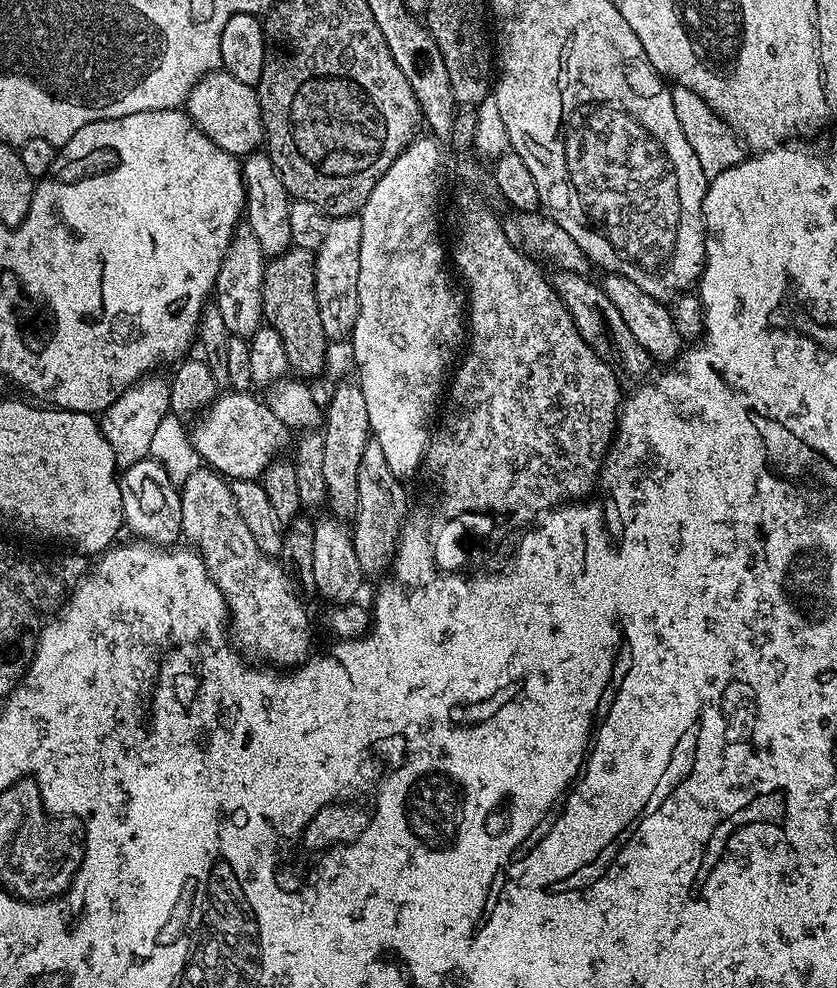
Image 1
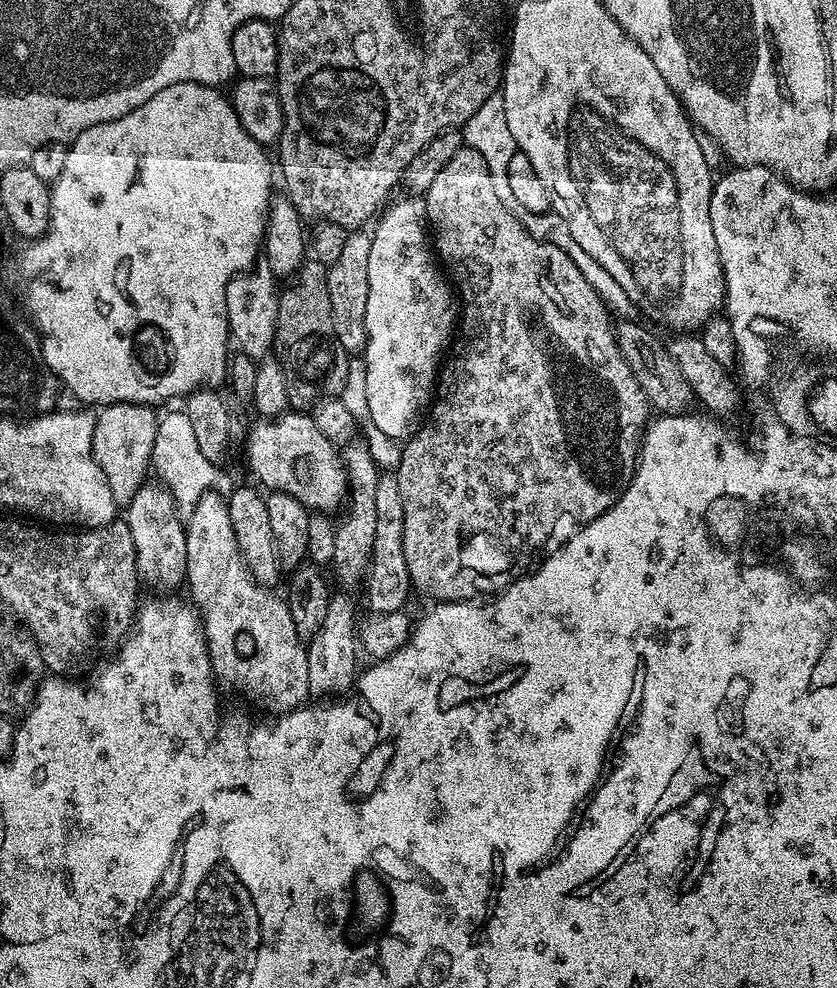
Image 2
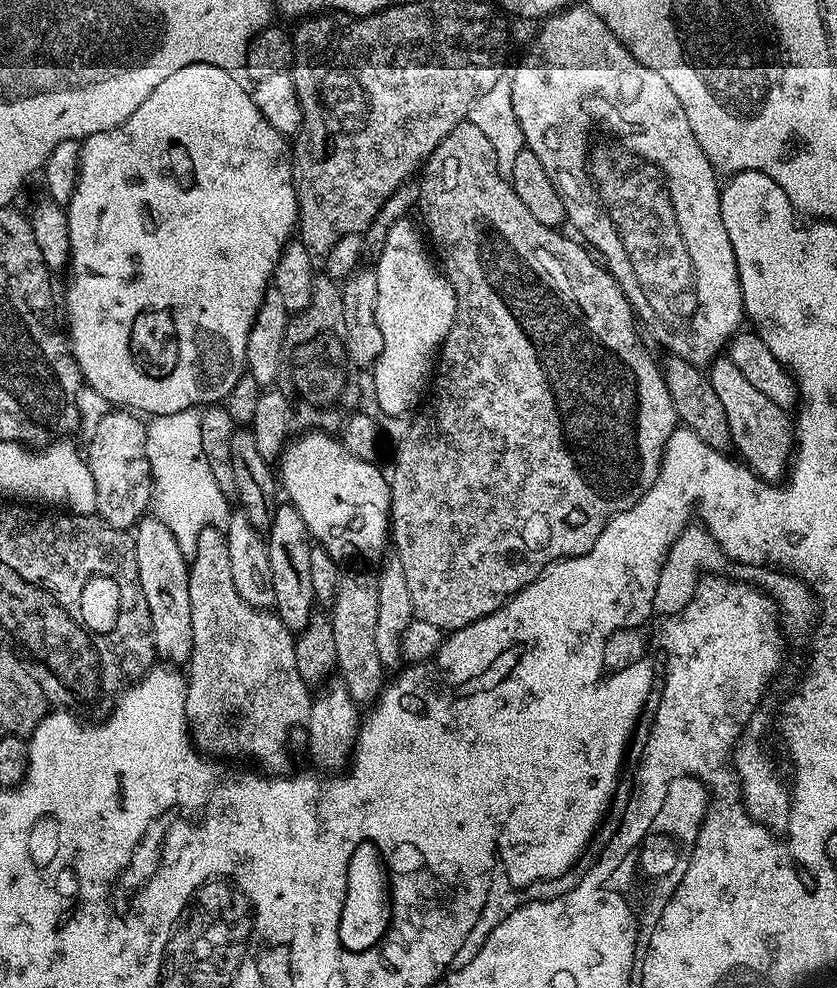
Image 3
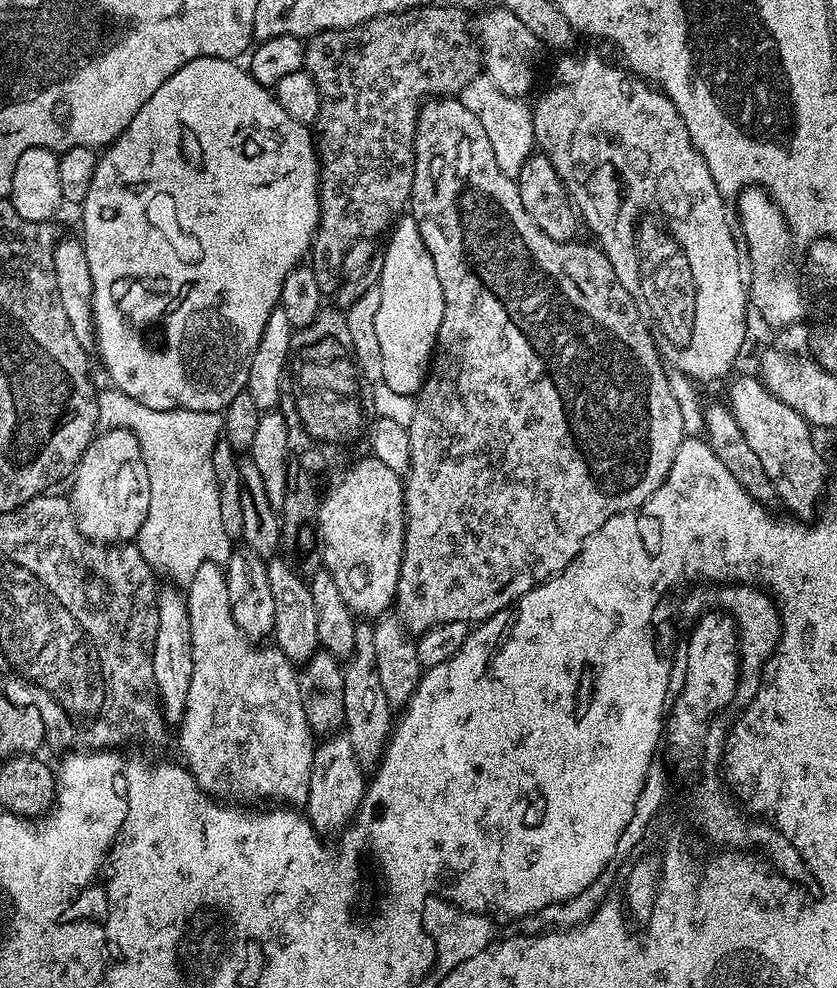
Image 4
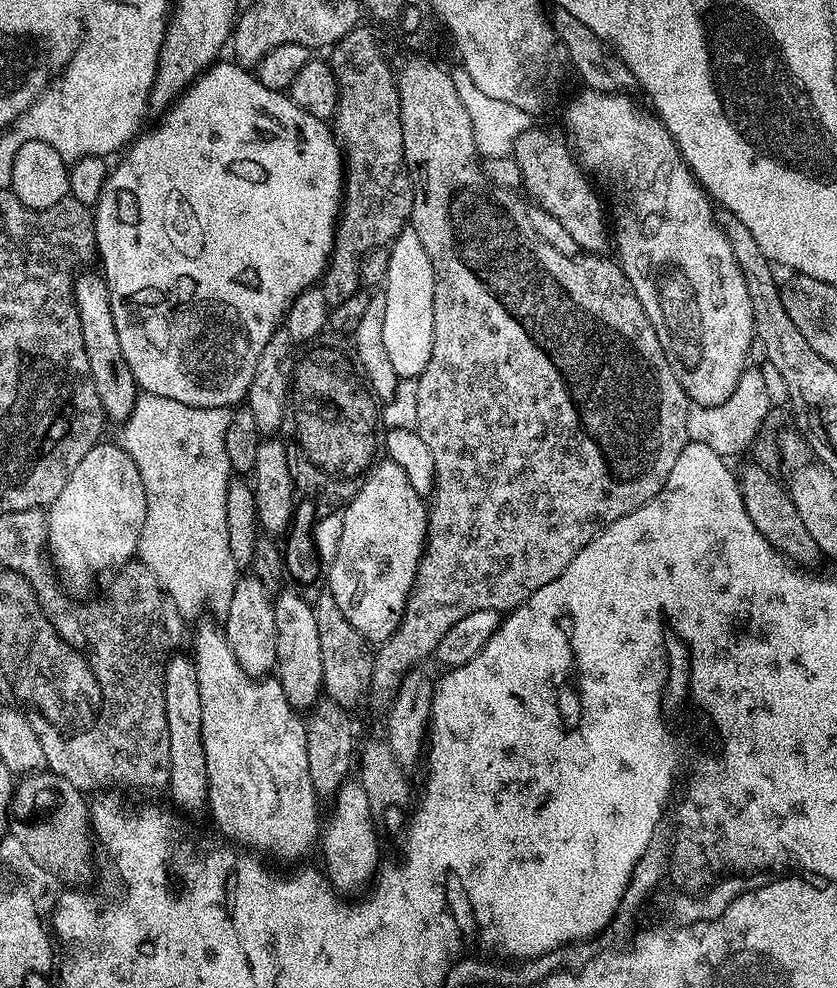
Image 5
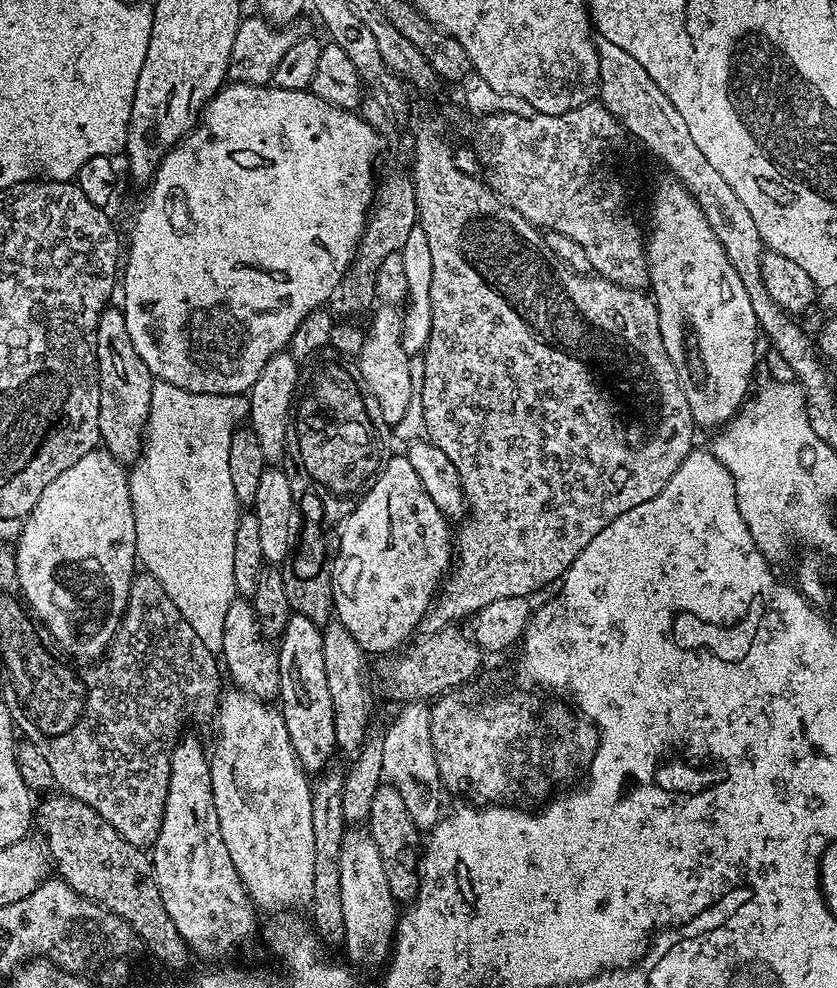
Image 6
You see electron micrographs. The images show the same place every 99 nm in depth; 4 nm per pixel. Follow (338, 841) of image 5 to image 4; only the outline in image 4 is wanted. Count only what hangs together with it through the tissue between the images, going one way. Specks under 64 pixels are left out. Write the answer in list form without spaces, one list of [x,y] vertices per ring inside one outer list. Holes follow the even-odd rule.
[[[333,734],[316,744],[314,762],[311,766],[310,794],[304,805],[305,815],[312,828],[322,836],[339,833],[355,819],[356,812],[364,801],[367,775],[350,746],[346,734]]]

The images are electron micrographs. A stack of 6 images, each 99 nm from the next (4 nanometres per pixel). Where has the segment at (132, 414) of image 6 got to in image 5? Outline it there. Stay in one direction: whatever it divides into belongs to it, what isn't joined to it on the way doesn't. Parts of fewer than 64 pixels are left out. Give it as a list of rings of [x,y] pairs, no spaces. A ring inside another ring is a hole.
[[[92,270],[81,271],[72,282],[72,297],[78,310],[82,342],[86,346],[90,374],[94,378],[94,386],[98,390],[98,398],[104,407],[105,417],[109,421],[123,422],[128,419],[136,405],[138,395],[136,379],[130,368],[126,366],[122,346],[118,343],[118,330],[114,330],[114,314],[104,277],[99,271],[88,271]]]

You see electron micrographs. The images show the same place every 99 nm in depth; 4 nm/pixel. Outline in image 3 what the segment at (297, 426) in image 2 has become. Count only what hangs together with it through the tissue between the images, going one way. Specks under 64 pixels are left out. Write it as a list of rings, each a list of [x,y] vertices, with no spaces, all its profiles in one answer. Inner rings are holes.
[[[308,432],[305,436],[298,436],[285,447],[278,461],[278,484],[283,495],[284,492],[288,495],[285,496],[287,503],[294,505],[298,514],[302,514],[302,522],[306,522],[309,537],[338,562],[345,562],[356,555],[379,561],[385,555],[384,547],[390,544],[392,499],[389,477],[385,473],[383,476],[373,461],[350,454],[350,450],[346,450],[346,446],[337,437],[335,440],[324,432]]]

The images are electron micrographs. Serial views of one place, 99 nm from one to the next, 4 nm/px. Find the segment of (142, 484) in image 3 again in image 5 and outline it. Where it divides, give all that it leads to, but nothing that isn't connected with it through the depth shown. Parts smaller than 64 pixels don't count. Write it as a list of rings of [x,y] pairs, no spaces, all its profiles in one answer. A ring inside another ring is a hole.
[[[119,443],[95,444],[86,454],[86,458],[82,458],[82,462],[74,466],[66,486],[62,486],[62,494],[58,494],[58,498],[54,498],[54,502],[46,508],[48,525],[46,548],[61,585],[73,597],[80,596],[83,592],[91,590],[99,572],[128,563],[137,555],[145,522],[146,490],[142,486],[142,474],[138,474],[134,458],[130,458],[130,454],[126,454],[126,450],[120,447]]]

